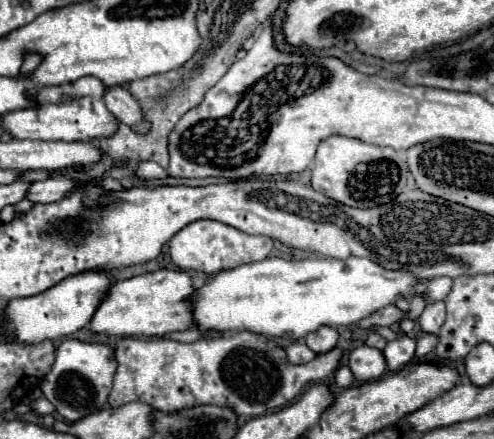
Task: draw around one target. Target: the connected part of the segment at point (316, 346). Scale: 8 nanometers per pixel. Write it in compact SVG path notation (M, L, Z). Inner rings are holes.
M317 329L305 337L305 345L315 353L327 353L337 345L337 331L335 329Z

